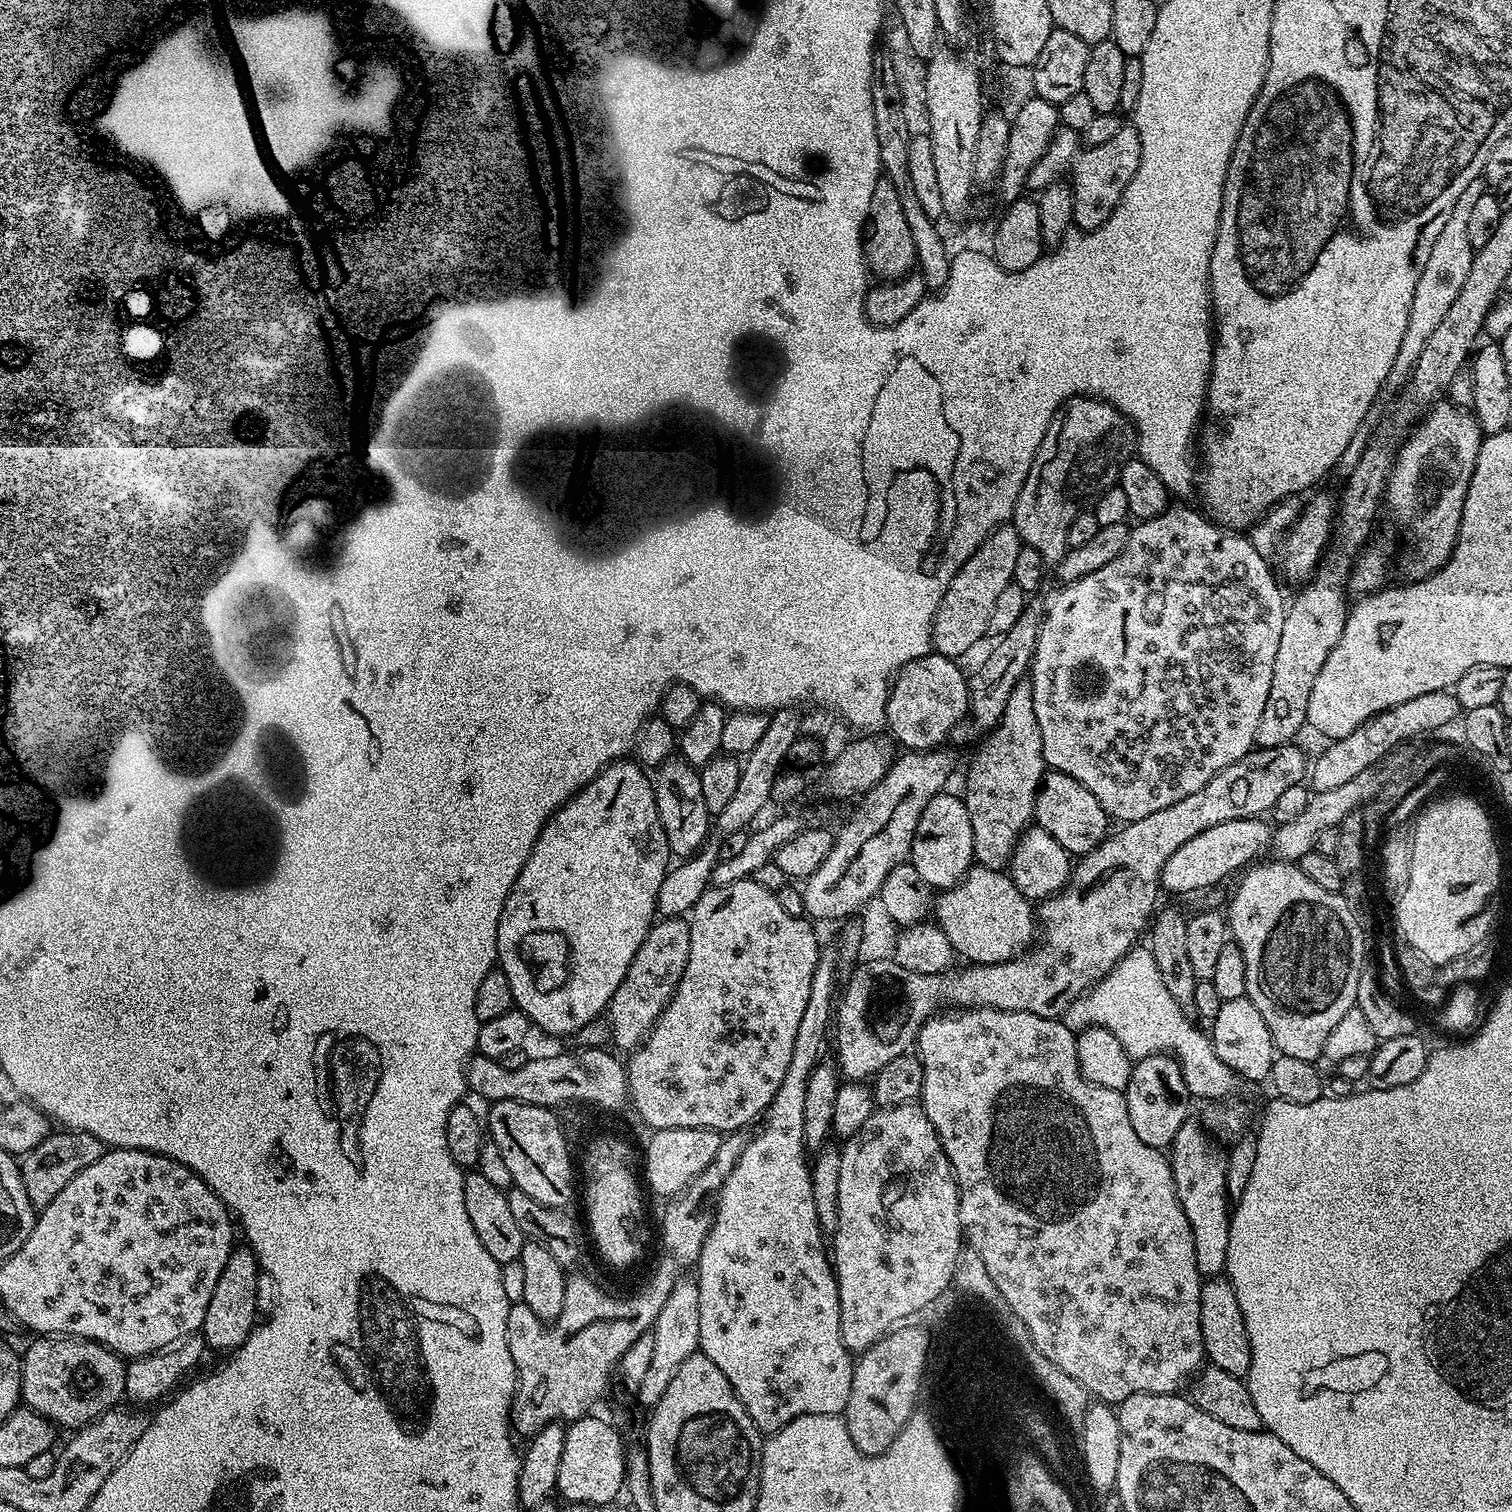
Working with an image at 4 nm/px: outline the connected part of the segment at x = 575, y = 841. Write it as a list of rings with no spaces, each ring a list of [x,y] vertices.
[[[628,758],[612,761],[604,767],[596,777],[580,789],[575,796],[571,796],[550,819],[544,823],[540,837],[536,839],[532,853],[526,858],[514,886],[504,903],[502,918],[498,922],[498,946],[496,958],[499,971],[506,974],[510,982],[512,999],[515,1007],[528,1016],[531,1023],[552,1036],[568,1036],[579,1028],[584,1028],[596,1015],[607,1009],[608,1003],[614,998],[618,986],[622,986],[622,978],[626,978],[626,970],[630,970],[630,962],[634,962],[634,954],[638,954],[638,946],[651,930],[658,913],[656,899],[658,890],[665,875],[670,871],[670,853],[666,834],[662,830],[662,822],[658,818],[656,805],[656,790],[649,773],[639,763]]]

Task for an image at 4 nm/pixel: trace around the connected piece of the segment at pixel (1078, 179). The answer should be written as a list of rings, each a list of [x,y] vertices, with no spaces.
[[[1122,126],[1110,142],[1102,142],[1102,146],[1093,148],[1085,147],[1083,151],[1072,164],[1072,222],[1081,232],[1093,232],[1106,223],[1110,214],[1114,214],[1114,206],[1118,206],[1126,186],[1130,186],[1130,178],[1134,178],[1142,158],[1142,142],[1135,126]]]

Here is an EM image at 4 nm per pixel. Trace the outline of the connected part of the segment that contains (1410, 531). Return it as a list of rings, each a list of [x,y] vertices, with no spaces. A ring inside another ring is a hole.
[[[1444,403],[1431,405],[1399,445],[1382,499],[1386,512],[1388,508],[1393,522],[1404,535],[1400,564],[1409,581],[1431,576],[1450,558],[1458,538],[1470,478],[1478,462],[1482,439],[1480,421],[1467,407]]]

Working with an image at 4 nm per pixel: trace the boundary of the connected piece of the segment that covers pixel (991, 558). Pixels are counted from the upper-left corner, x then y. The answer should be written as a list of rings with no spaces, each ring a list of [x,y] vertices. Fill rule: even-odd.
[[[996,528],[948,583],[946,594],[940,599],[936,616],[932,619],[932,646],[939,655],[961,658],[983,636],[989,635],[990,614],[994,614],[994,605],[1001,597],[1002,590],[1013,584],[1014,565],[1021,547],[1022,541],[1015,528]]]

